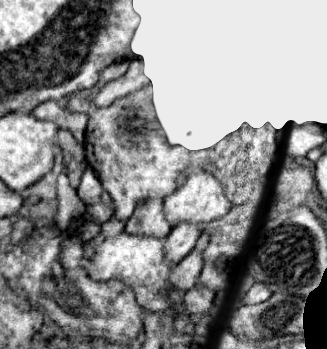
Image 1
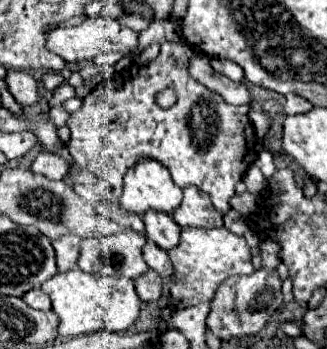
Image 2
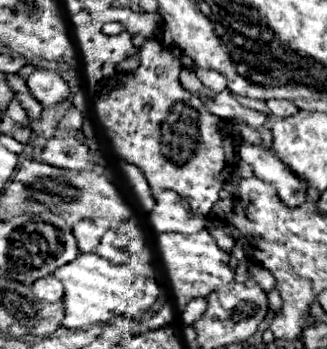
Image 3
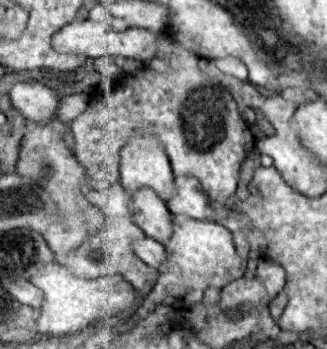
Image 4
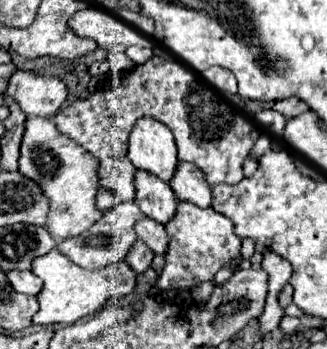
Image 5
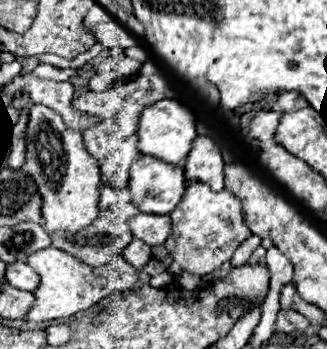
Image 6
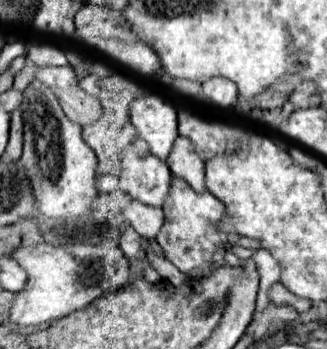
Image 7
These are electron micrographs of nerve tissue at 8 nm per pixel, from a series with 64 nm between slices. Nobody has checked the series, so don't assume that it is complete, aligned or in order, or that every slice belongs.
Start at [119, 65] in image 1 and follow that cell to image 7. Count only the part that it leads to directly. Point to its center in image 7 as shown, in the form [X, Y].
[224, 92]

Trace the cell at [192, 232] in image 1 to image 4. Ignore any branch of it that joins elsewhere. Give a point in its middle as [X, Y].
[156, 221]

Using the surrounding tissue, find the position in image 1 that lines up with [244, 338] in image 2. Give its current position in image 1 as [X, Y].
[101, 343]

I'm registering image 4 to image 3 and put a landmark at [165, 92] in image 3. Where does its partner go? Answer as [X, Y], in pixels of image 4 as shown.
[184, 82]

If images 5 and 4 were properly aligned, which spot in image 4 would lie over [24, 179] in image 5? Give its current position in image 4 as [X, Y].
[21, 184]

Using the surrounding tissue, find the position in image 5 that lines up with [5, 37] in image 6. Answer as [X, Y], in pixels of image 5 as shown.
[8, 31]

